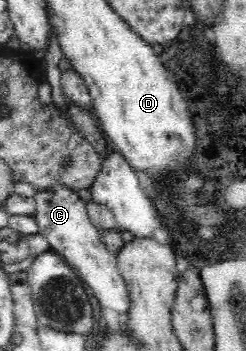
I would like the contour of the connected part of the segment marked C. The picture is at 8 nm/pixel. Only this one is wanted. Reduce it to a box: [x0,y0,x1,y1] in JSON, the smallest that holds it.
[33,185,131,317]

